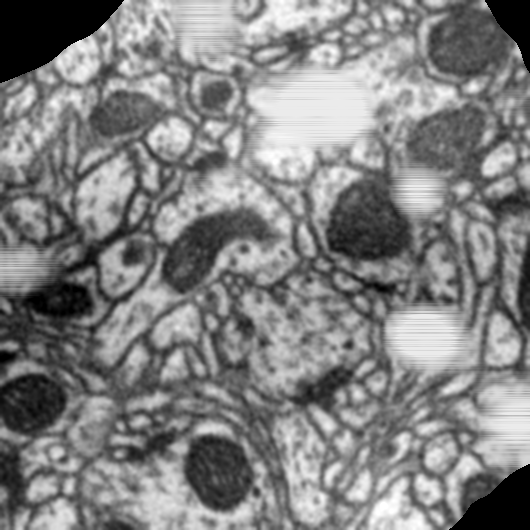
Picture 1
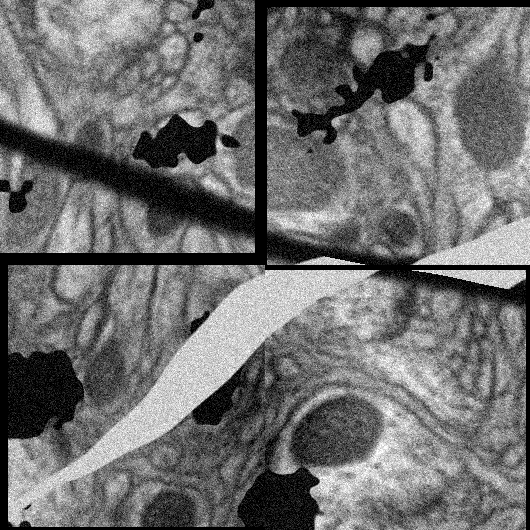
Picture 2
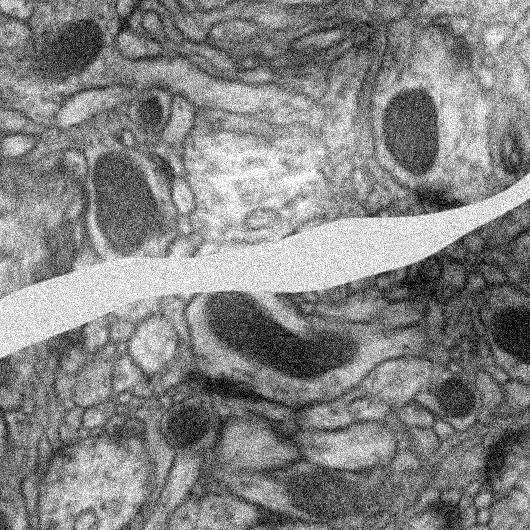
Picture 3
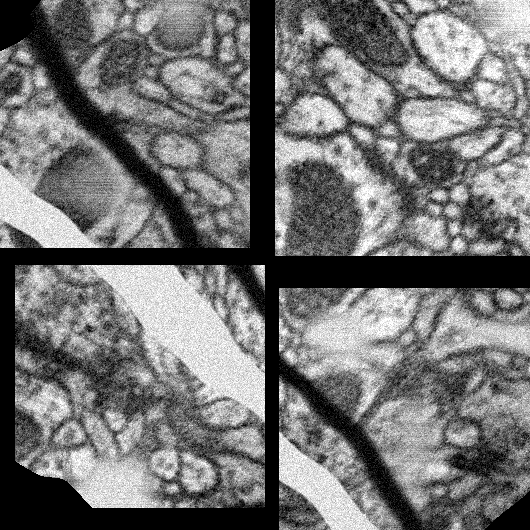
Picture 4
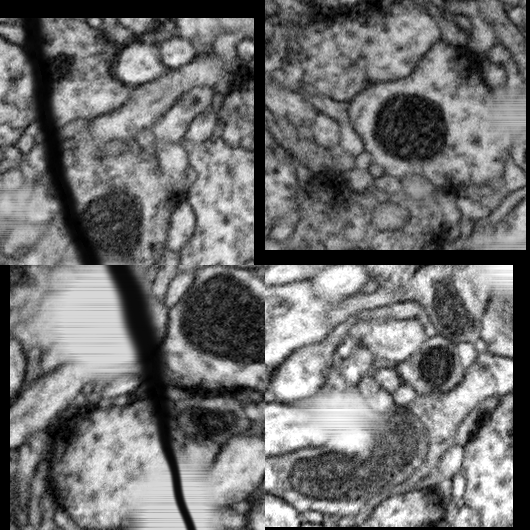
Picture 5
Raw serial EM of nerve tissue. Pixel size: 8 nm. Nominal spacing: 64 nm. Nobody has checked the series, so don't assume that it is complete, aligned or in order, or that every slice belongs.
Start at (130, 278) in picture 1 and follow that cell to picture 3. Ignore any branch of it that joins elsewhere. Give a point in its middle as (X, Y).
(398, 381)

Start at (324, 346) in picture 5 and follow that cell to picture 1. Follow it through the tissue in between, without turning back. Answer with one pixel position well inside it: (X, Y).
(150, 178)

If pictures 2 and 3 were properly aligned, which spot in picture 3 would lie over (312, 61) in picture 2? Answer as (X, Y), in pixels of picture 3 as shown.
(36, 183)

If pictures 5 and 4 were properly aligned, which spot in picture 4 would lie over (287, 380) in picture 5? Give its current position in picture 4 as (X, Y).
(319, 121)

